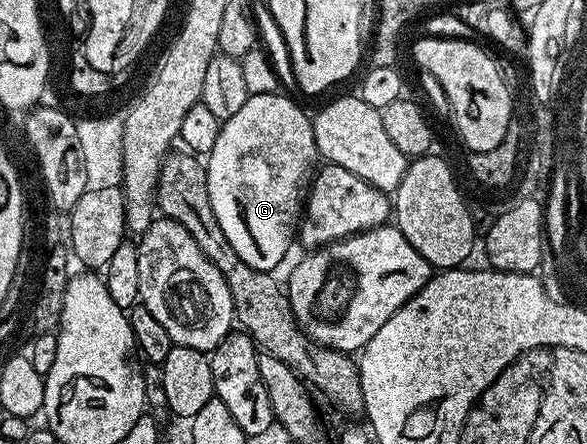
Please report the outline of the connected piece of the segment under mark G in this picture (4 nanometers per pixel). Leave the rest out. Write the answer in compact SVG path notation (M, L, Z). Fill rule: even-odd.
M277 92L249 96L234 116L223 119L218 140L214 140L214 148L206 156L210 204L214 204L214 216L218 216L222 232L226 232L226 240L230 240L234 252L238 252L250 268L269 272L275 271L275 266L287 256L292 242L294 246L318 162L312 118L282 95Z

